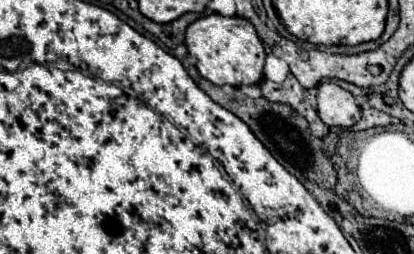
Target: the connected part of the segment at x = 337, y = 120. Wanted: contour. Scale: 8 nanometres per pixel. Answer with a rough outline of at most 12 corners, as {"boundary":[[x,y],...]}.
{"boundary":[[334,82],[318,86],[324,124],[352,128],[360,120],[354,96]]}

